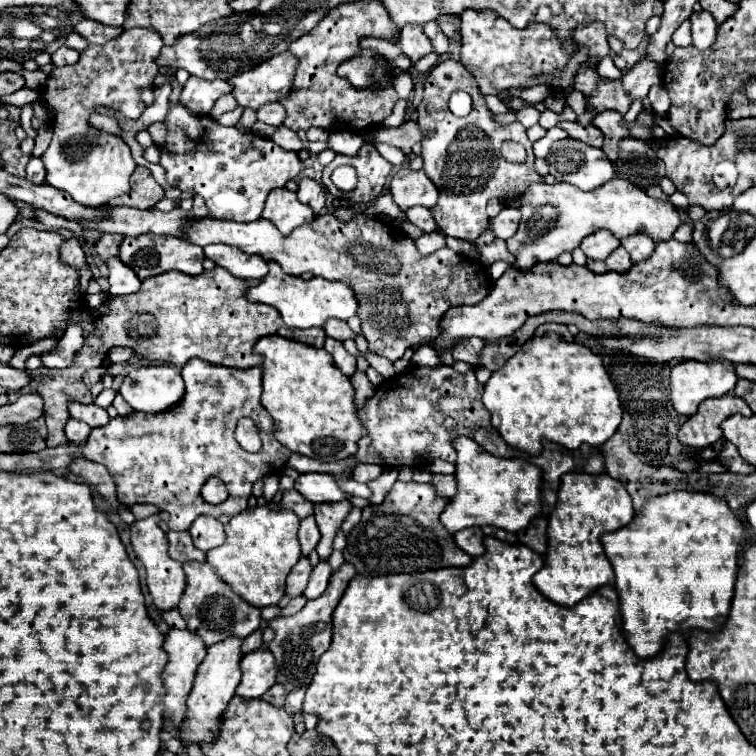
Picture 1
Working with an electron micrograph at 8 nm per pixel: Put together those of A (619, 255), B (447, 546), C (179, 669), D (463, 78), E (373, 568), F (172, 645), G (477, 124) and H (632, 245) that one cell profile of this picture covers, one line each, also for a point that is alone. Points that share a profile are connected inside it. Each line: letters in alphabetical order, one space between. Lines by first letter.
A
B E
C F
D G
H

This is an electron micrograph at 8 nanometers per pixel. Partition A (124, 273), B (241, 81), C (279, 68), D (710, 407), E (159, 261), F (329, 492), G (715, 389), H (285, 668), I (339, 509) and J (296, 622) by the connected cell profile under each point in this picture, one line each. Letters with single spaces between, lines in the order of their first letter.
A
B C
D
E
F
G
H J
I

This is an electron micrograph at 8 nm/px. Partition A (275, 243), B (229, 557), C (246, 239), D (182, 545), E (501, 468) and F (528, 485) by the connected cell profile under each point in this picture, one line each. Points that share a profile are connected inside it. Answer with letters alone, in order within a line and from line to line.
A C
B
D
E F

